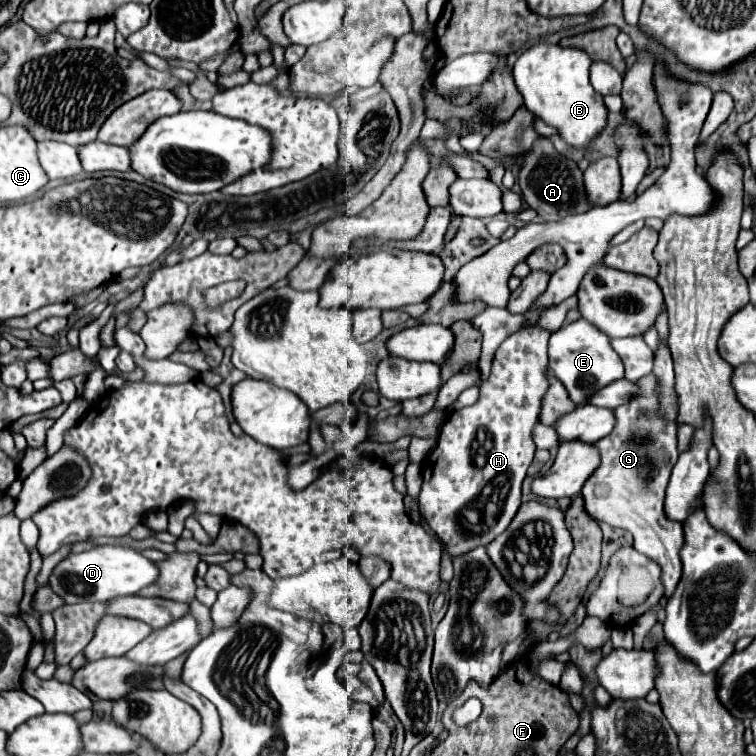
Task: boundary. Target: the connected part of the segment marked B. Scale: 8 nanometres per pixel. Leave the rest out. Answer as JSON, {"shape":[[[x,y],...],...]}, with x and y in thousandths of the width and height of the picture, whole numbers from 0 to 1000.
{"shape":[[[713,57],[694,67],[679,89],[679,104],[687,123],[692,126],[694,142],[708,155],[734,168],[742,187],[761,197],[782,192],[787,181],[803,168],[806,144],[779,107],[779,89],[782,78],[774,67],[724,57]]]}

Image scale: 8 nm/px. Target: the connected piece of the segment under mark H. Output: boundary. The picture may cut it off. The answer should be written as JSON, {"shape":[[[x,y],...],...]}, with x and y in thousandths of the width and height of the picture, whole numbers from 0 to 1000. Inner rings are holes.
{"shape":[[[702,430],[692,433],[663,454],[663,459],[657,462],[657,475],[652,475],[647,501],[634,507],[634,528],[620,538],[599,544],[581,573],[578,591],[570,597],[565,615],[560,615],[560,647],[554,655],[554,673],[567,697],[591,718],[597,737],[618,731],[631,721],[649,718],[660,705],[671,700],[689,668],[689,639],[710,594],[705,586],[705,567],[713,560],[716,533],[721,517],[726,515],[724,462],[729,443],[729,438]],[[623,673],[631,673],[634,684],[620,684],[623,689],[618,689],[618,679]]]}

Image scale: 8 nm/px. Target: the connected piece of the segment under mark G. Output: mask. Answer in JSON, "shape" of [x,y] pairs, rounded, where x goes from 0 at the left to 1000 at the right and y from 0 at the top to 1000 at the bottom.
{"shape":[[[856,496],[843,504],[845,520],[827,536],[813,541],[816,562],[813,567],[790,583],[790,594],[795,597],[795,615],[779,631],[771,644],[774,673],[790,687],[800,689],[808,697],[821,697],[835,702],[840,718],[837,724],[872,745],[874,750],[874,771],[880,776],[880,787],[888,790],[893,774],[901,763],[901,739],[898,726],[903,721],[903,697],[901,692],[890,692],[880,681],[880,647],[885,636],[885,626],[890,612],[896,610],[896,565],[893,560],[880,562],[869,554],[869,501],[866,496]]]}

